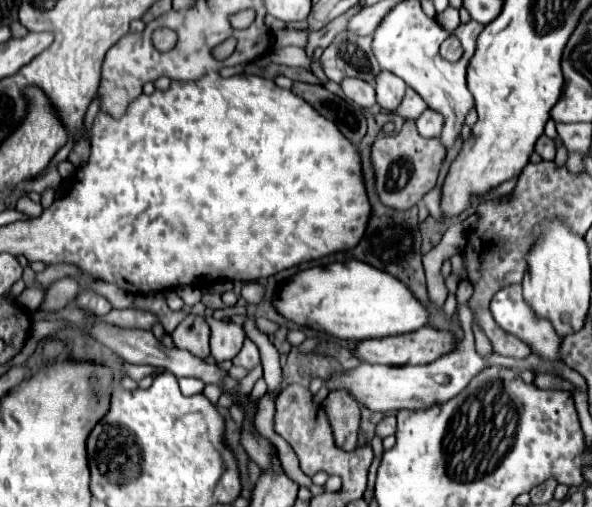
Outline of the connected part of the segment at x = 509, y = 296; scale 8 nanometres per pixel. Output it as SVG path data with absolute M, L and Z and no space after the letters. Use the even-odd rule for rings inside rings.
M519 284L505 286L493 296L491 314L503 330L527 342L535 354L547 360L559 360L561 338L555 334L549 320L539 320L531 312Z

